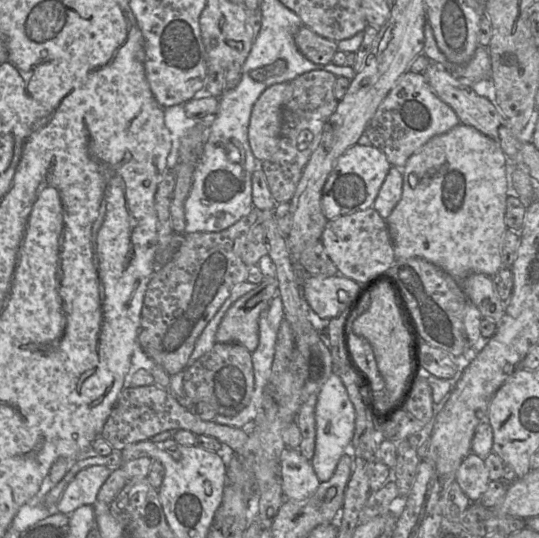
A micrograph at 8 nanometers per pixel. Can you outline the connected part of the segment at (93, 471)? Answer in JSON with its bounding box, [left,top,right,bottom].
[52,465,113,515]

